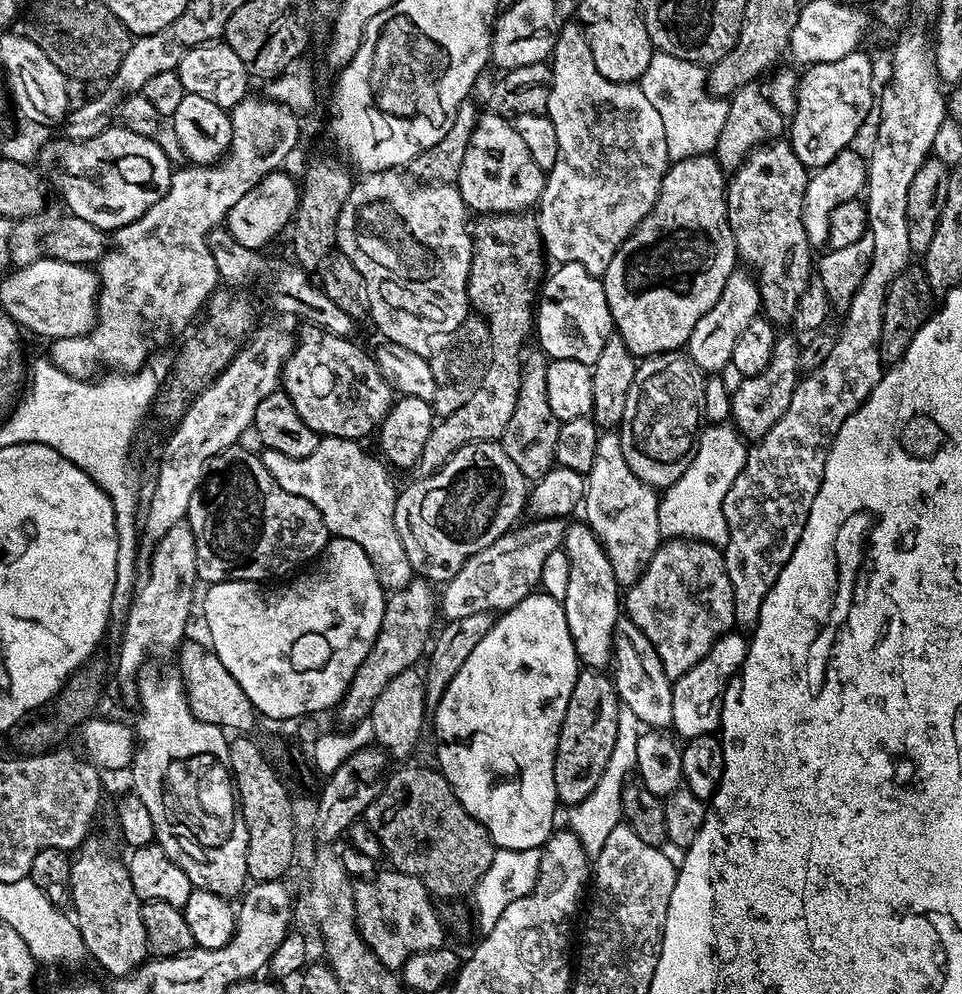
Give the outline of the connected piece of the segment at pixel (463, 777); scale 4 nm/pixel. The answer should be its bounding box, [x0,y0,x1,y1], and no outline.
[434,590,577,849]

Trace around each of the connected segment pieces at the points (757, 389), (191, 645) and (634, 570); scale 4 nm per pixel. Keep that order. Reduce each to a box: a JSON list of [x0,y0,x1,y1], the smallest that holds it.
[[730,335,802,442],[176,638,258,734],[582,431,660,586]]

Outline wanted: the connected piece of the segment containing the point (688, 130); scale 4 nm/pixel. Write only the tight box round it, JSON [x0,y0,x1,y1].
[639,52,729,161]

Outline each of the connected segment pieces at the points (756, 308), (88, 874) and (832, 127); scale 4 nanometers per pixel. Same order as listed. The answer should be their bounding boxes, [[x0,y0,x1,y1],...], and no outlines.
[[686,270,761,374],[70,838,150,977],[786,50,873,170]]

